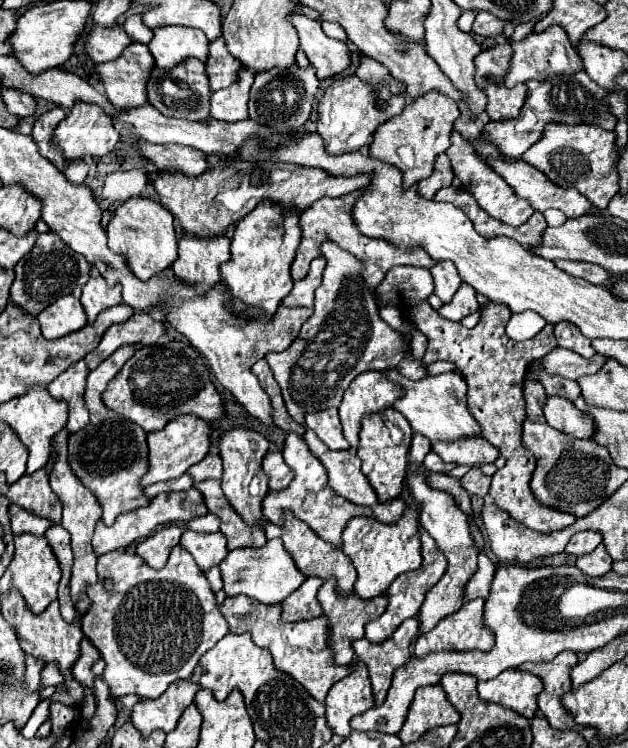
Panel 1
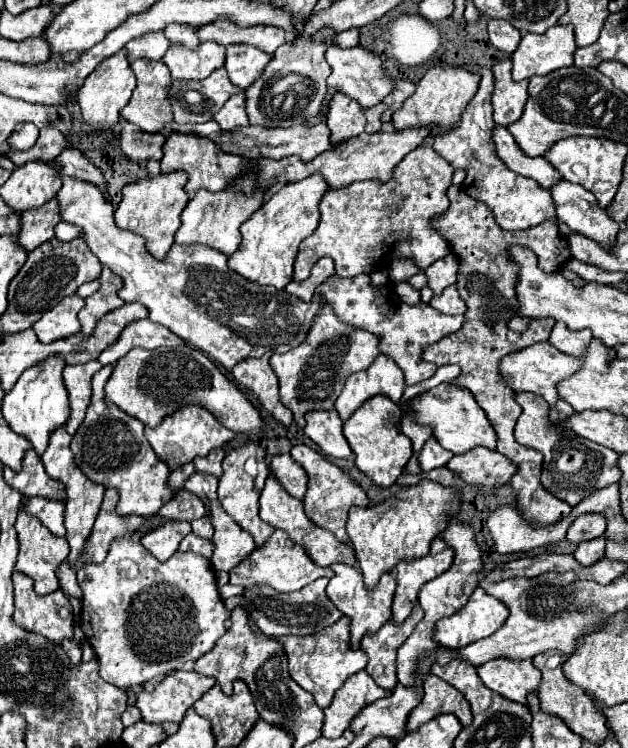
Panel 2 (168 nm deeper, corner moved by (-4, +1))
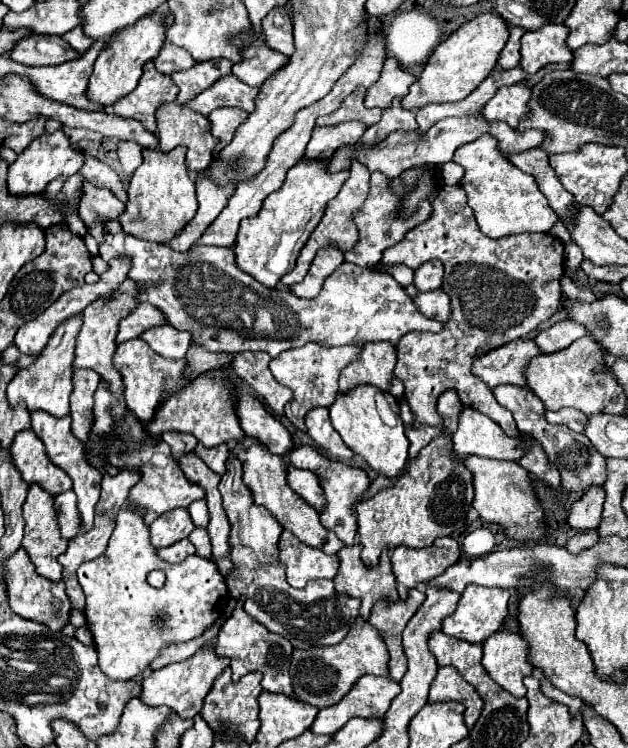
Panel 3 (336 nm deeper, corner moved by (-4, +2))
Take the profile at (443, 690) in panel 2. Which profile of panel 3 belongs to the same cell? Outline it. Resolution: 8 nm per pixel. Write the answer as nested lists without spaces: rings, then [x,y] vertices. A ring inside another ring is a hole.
[[[443,666],[437,670],[437,676],[429,690],[429,702],[457,700],[465,704],[465,724],[471,730],[483,710],[483,700],[477,690],[457,672],[453,666]]]

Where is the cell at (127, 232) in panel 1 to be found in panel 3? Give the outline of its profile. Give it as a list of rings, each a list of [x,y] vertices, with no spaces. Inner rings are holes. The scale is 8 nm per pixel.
[[[177,146],[171,152],[145,148],[143,164],[135,170],[127,194],[127,208],[119,216],[119,222],[127,234],[159,244],[165,244],[177,236],[177,232],[181,232],[181,228],[185,228],[197,212],[195,184],[185,166],[185,146]]]

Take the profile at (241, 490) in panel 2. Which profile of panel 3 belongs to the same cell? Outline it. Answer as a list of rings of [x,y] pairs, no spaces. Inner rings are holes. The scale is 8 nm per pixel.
[[[237,458],[227,460],[227,472],[221,476],[223,508],[231,524],[231,562],[233,572],[227,578],[229,596],[245,596],[245,610],[269,632],[283,636],[293,648],[309,650],[313,646],[333,646],[347,636],[349,626],[359,616],[359,600],[339,594],[333,580],[313,580],[303,590],[295,590],[285,580],[285,566],[279,562],[279,536],[281,524],[263,506],[253,504],[251,490],[243,484],[241,462]]]

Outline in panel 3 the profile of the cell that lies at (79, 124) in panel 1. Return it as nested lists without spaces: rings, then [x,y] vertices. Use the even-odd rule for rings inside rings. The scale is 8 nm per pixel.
[[[161,12],[143,16],[143,20],[137,20],[135,24],[125,26],[119,32],[115,32],[111,36],[109,44],[99,52],[99,56],[95,60],[93,74],[89,80],[89,90],[87,90],[89,100],[99,102],[109,108],[109,106],[113,106],[113,102],[127,96],[139,84],[145,62],[153,60],[159,54],[159,50],[165,42],[165,32],[167,32],[167,24],[165,24],[165,16]]]

